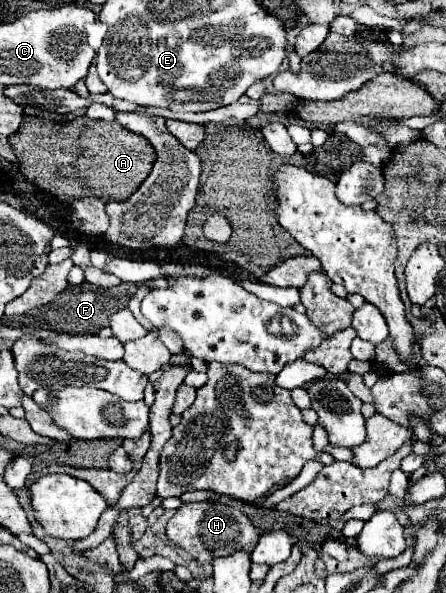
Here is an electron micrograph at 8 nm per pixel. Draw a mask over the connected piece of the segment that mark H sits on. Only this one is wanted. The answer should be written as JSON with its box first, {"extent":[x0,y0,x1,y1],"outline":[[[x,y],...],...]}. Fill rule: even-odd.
{"extent":[167,501,259,575],"outline":[[[205,501],[205,503],[187,503],[169,519],[167,523],[167,537],[183,547],[199,565],[203,567],[205,575],[211,575],[211,563],[215,555],[229,555],[233,551],[253,551],[259,529],[251,523],[251,519],[235,507],[223,505],[219,501]]]}

